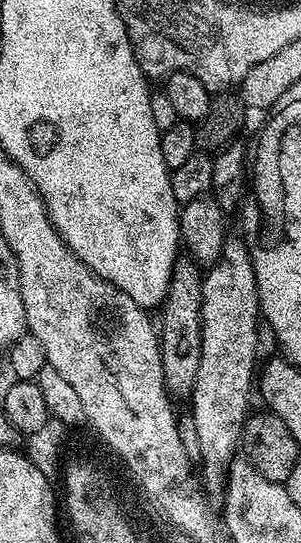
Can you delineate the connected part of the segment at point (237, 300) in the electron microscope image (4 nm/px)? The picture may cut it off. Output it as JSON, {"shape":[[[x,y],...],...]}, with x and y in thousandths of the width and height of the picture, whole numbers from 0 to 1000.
{"shape":[[[757,435],[754,446],[741,451],[741,468],[728,473],[728,483],[718,488],[698,490],[684,497],[674,514],[674,541],[668,543],[668,670],[654,674],[654,698],[641,705],[641,720],[628,733],[628,759],[641,773],[654,779],[658,814],[668,820],[664,851],[674,860],[668,864],[668,891],[674,906],[688,910],[704,924],[728,926],[741,921],[741,906],[754,902],[754,867],[767,860],[767,851],[784,847],[787,836],[801,827],[807,810],[807,783],[817,779],[834,751],[834,724],[841,731],[841,703],[854,694],[854,670],[847,672],[847,648],[860,643],[860,599],[867,606],[867,571],[860,567],[860,538],[854,536],[854,514],[841,506],[841,484],[834,471],[821,466],[821,446],[804,435]]]}

